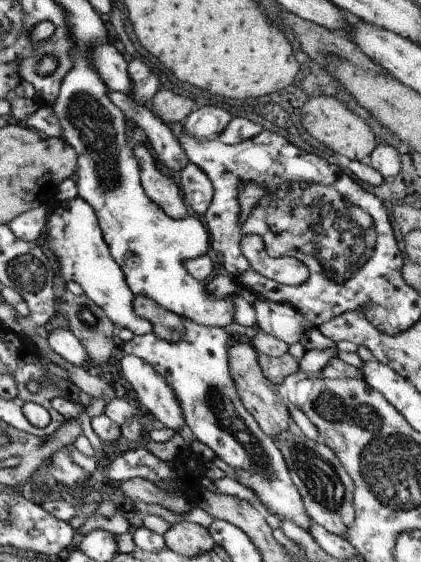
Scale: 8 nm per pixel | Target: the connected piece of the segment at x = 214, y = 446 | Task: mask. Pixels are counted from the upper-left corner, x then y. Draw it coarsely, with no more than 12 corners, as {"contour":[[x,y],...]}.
{"contour":[[183,319],[177,343],[123,342],[168,383],[192,435],[308,532],[281,452],[243,407],[227,335]]}

